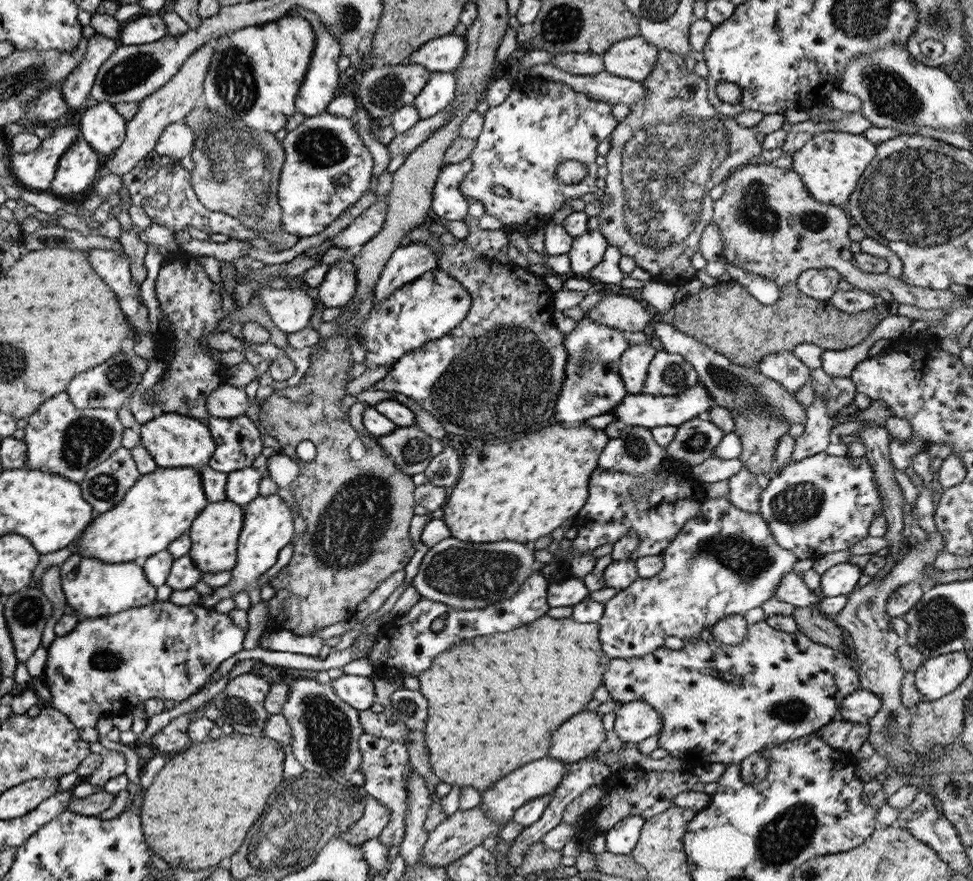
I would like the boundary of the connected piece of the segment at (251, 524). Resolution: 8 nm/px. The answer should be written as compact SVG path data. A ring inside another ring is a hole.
M258 495L252 502L242 506L244 511L243 527L238 539L237 561L231 570L231 579L227 585L214 588L212 595L200 597L199 604L206 608L214 606L222 598L233 598L233 594L255 586L258 578L278 560L278 553L291 542L294 536L294 523L288 505L280 495Z

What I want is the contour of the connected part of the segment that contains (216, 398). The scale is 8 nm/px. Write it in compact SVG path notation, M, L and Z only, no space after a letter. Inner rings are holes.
M223 382L209 394L206 408L208 418L230 419L249 415L252 406L245 389Z

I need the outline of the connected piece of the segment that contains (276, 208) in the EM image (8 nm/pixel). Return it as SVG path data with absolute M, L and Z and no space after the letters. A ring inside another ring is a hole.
M202 101L184 119L196 137L194 138L194 150L192 150L192 161L196 168L191 171L191 174L192 190L197 194L198 201L207 210L222 212L236 218L252 232L258 231L261 234L259 237L265 238L269 246L274 246L270 252L280 252L292 248L298 242L299 236L284 231L281 226L282 210L277 200L277 191L285 152L274 133L270 131L256 133L240 120L232 120L232 118L224 117L218 111L211 111Z

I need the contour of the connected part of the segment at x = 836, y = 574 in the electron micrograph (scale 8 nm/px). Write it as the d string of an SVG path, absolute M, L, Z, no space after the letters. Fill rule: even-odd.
M849 561L839 563L821 575L818 592L823 597L848 595L862 576L861 568Z

